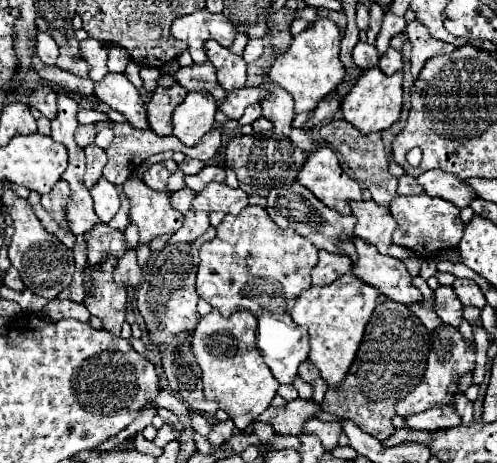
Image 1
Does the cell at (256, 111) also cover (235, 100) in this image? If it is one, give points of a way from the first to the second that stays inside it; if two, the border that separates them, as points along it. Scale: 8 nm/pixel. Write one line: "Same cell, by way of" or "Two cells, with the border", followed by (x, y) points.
Two cells, with the border (238, 122), (240, 120), (240, 117), (242, 117), (242, 115), (244, 114), (244, 111), (250, 105), (260, 104)

